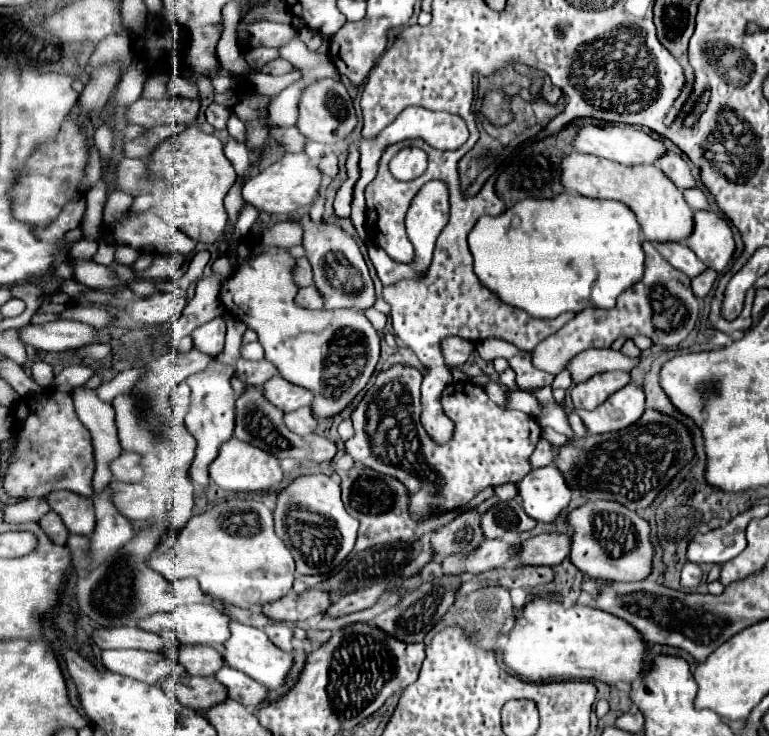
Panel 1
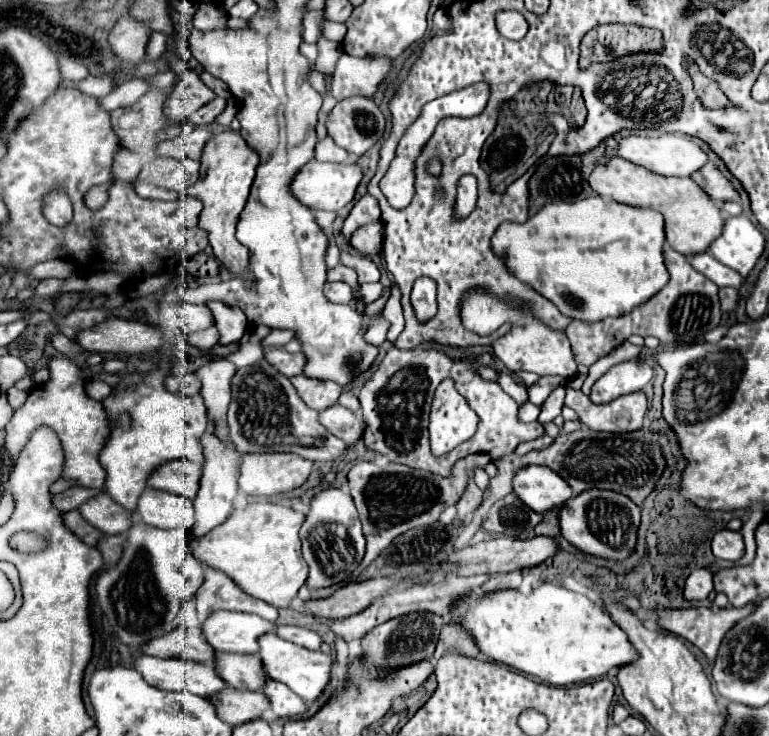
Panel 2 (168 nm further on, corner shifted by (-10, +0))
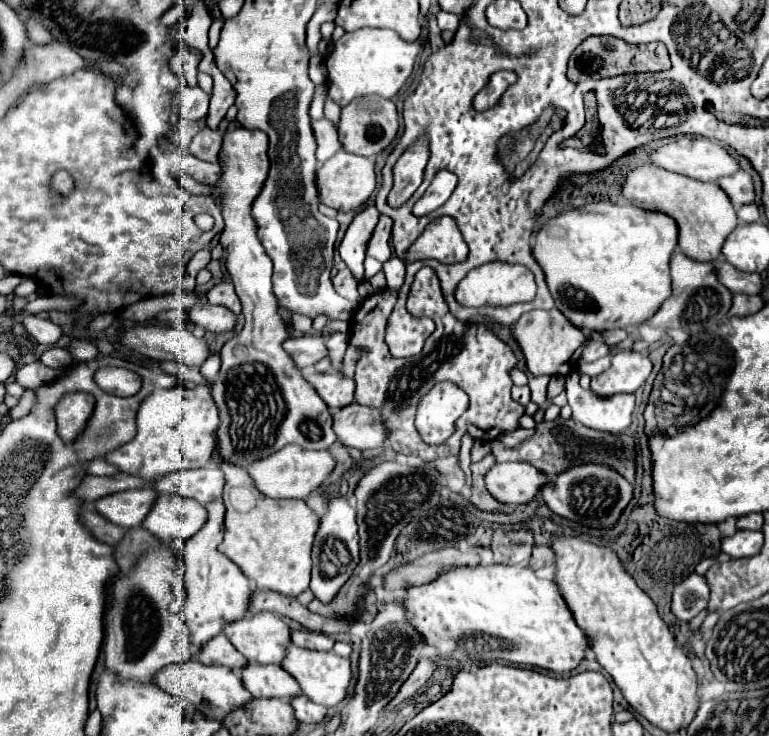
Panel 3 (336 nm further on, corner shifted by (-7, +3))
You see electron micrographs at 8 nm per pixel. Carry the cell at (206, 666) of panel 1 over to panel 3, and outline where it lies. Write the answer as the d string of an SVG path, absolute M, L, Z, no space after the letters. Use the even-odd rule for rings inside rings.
M249 662L241 670L245 688L255 698L285 698L287 702L301 694L297 680L279 664L255 664Z

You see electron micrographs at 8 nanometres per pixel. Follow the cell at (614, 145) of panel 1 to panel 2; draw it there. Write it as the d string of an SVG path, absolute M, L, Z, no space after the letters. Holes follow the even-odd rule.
M668 133L664 137L642 137L642 135L622 137L620 143L618 143L616 155L626 159L626 161L632 161L634 165L646 167L652 173L660 173L660 175L666 175L666 177L670 177L670 175L688 177L690 173L694 173L696 169L700 169L708 161L706 153L696 143L692 143L688 137L678 135L678 133Z

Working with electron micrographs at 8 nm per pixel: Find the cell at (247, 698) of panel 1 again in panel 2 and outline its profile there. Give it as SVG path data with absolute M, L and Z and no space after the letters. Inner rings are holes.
M266 681L266 687L262 687L260 693L270 697L270 707L278 717L296 717L308 709L308 705L298 695L278 681Z

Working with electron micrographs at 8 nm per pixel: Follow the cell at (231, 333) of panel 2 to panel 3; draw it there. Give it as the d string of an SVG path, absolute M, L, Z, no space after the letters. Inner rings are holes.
M219 282L219 284L215 284L209 290L207 298L209 298L209 304L221 304L221 306L233 310L235 314L241 312L241 302L239 302L239 298L237 298L235 288L233 288L231 282Z

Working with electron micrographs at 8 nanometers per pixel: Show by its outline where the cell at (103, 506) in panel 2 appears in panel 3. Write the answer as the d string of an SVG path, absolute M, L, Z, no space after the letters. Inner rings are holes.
M145 486L139 490L115 492L105 498L99 498L95 500L95 510L117 526L135 528L135 526L141 526L155 498L157 498L157 492L151 486Z

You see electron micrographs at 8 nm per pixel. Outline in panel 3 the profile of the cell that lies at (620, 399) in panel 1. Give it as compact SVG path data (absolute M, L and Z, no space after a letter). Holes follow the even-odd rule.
M577 372L567 376L565 392L573 410L573 420L587 428L619 434L631 424L631 412L635 408L633 394L613 394L611 398L601 398L595 392L579 386Z

